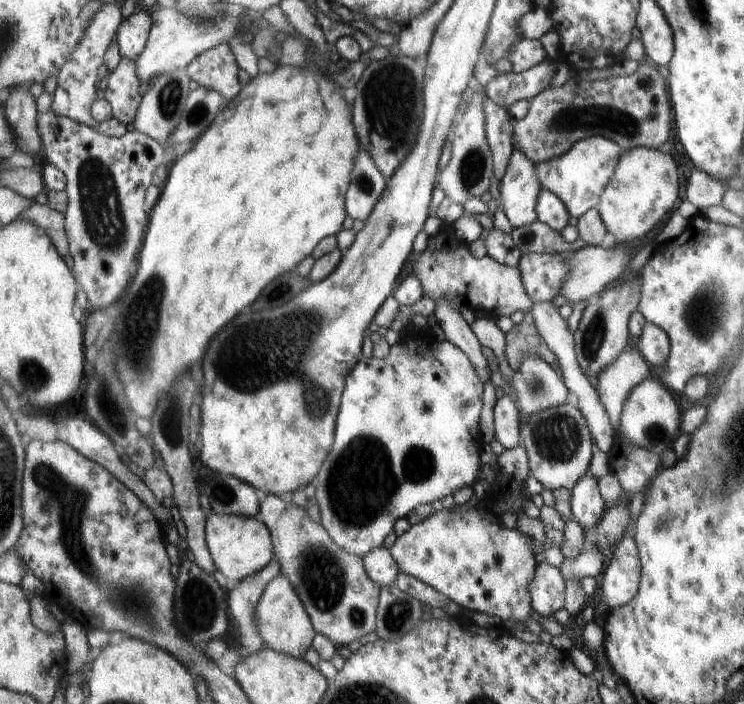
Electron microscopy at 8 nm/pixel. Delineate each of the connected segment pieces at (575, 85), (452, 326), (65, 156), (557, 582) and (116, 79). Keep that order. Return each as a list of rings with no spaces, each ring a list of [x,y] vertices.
[[[641,62],[631,76],[611,77],[607,80],[581,81],[579,78],[560,87],[549,87],[534,96],[530,110],[522,120],[513,120],[512,146],[526,154],[532,163],[548,162],[564,156],[572,146],[590,137],[603,137],[614,142],[623,152],[645,147],[658,149],[672,132],[672,106],[667,80],[654,66]]]
[[[442,298],[435,304],[434,316],[436,316],[437,323],[446,335],[446,341],[456,345],[468,356],[478,378],[480,378],[480,382],[482,384],[488,381],[492,383],[492,372],[488,366],[488,360],[482,353],[482,344],[462,317],[461,312],[456,310],[446,298]]]
[[[51,109],[38,112],[36,120],[42,148],[49,164],[56,166],[66,178],[68,208],[63,216],[69,256],[72,256],[73,261],[72,275],[78,289],[88,297],[90,309],[102,310],[119,301],[138,270],[139,251],[149,224],[145,194],[152,185],[154,172],[163,165],[165,145],[137,130],[127,132],[122,137],[110,137],[68,116],[60,116]]]
[[[546,561],[536,566],[529,592],[533,610],[542,617],[552,617],[565,606],[566,582],[559,568]]]
[[[122,58],[116,70],[101,85],[101,98],[110,102],[113,118],[126,127],[134,124],[136,112],[142,102],[139,92],[141,84],[142,80],[136,72],[136,62],[130,58]]]

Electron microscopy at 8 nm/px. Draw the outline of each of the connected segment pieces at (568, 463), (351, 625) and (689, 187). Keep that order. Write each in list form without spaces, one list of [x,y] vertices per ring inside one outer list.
[[[569,401],[540,410],[520,422],[521,445],[526,452],[530,475],[544,484],[546,489],[573,489],[576,482],[588,472],[592,459],[592,438],[576,406]]]
[[[257,489],[256,495],[260,510],[256,520],[262,522],[268,528],[274,558],[280,564],[281,574],[284,574],[292,582],[300,602],[308,610],[308,616],[312,620],[314,631],[324,634],[326,638],[330,638],[338,649],[348,646],[350,642],[358,640],[358,638],[361,639],[362,636],[368,634],[374,636],[376,614],[382,588],[368,576],[362,557],[356,556],[356,554],[348,554],[346,550],[342,550],[340,546],[337,546],[321,524],[310,518],[306,508],[296,506],[294,502],[290,501],[289,497],[265,494],[262,490]]]
[[[692,166],[686,184],[686,200],[692,203],[699,213],[712,206],[723,206],[727,190],[728,188],[722,182],[716,182],[716,178]]]

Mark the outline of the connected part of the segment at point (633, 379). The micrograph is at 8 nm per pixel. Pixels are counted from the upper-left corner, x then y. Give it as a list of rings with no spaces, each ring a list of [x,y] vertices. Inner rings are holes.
[[[627,348],[610,366],[606,366],[606,369],[596,376],[598,379],[596,392],[600,404],[604,406],[614,429],[620,424],[624,400],[630,390],[636,388],[651,374],[651,368],[641,354]]]

